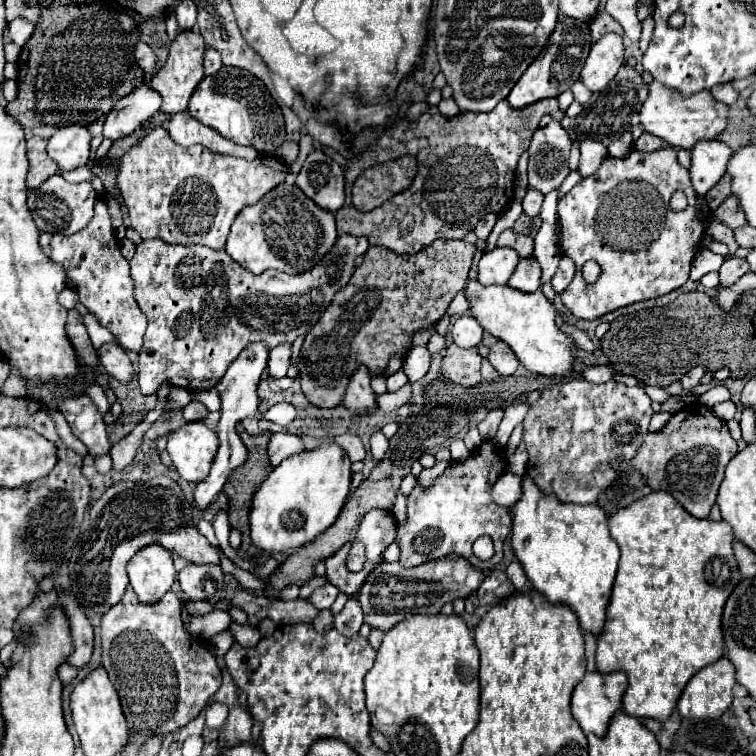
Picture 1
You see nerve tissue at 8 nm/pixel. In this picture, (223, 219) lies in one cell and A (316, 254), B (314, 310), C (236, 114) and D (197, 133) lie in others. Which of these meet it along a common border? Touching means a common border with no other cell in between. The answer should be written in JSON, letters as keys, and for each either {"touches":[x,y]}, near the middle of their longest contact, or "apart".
{"A":{"touches":[249,205]},"B":{"touches":[184,244]},"C":{"touches":[266,155]},"D":{"touches":[209,149]}}

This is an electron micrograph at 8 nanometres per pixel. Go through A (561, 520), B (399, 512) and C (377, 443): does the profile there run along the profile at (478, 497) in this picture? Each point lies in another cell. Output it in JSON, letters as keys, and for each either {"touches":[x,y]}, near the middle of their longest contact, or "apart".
{"A":{"touches":[511,522]},"B":{"touches":[406,513]},"C":"apart"}

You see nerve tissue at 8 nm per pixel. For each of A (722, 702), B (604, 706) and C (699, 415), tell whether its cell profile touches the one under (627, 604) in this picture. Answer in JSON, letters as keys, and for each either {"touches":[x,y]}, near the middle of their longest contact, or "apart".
{"A":{"touches":[692,676]},"B":{"touches":[625,687]},"C":{"touches":[680,504]}}

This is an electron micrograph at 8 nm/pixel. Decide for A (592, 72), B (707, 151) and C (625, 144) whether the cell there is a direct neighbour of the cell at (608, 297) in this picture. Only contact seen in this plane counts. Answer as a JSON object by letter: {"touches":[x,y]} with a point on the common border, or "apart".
{"A":"apart","B":{"touches":[690,180]},"C":{"touches":[620,156]}}

